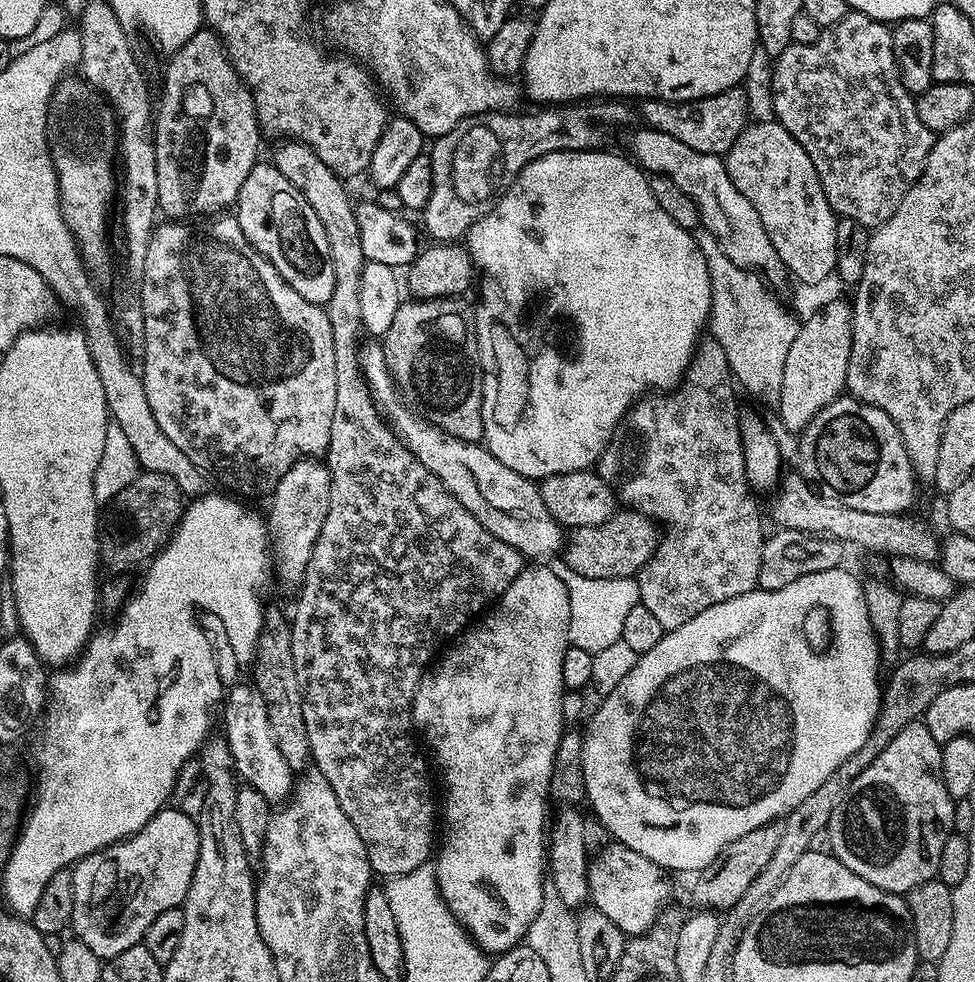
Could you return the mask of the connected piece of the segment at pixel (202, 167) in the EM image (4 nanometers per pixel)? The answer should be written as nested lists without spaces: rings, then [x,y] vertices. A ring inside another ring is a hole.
[[[201,30],[194,33],[189,40],[177,50],[171,53],[168,69],[164,72],[164,89],[158,92],[158,103],[154,108],[154,139],[156,142],[156,165],[158,166],[158,202],[159,211],[164,212],[165,217],[171,218],[176,222],[184,222],[189,218],[200,218],[205,214],[220,214],[225,210],[231,209],[236,203],[238,194],[242,190],[242,182],[246,182],[246,174],[258,163],[256,147],[260,144],[262,129],[256,117],[256,107],[252,92],[244,79],[236,73],[234,66],[228,60],[228,53],[224,51],[224,43],[217,38],[216,33],[211,30]]]

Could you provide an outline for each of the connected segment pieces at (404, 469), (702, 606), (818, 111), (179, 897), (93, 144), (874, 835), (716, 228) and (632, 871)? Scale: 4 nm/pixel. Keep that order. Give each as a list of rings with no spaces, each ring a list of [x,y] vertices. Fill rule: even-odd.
[[[291,138],[280,142],[280,145],[273,150],[270,162],[280,171],[282,178],[286,178],[286,182],[290,182],[290,186],[294,186],[294,190],[298,190],[298,194],[302,194],[306,202],[310,202],[310,210],[318,214],[318,222],[322,222],[322,230],[326,230],[326,242],[330,242],[330,258],[334,262],[334,294],[330,294],[330,302],[326,306],[330,318],[330,334],[334,334],[334,378],[336,379],[334,418],[330,418],[330,442],[326,453],[326,463],[330,474],[330,510],[326,510],[326,522],[322,522],[318,542],[314,542],[314,554],[310,554],[310,566],[306,566],[304,581],[298,585],[298,591],[295,593],[297,594],[296,617],[293,615],[290,620],[294,674],[298,674],[298,682],[304,695],[302,718],[306,722],[306,738],[310,742],[312,751],[311,763],[322,774],[322,778],[330,782],[330,790],[334,790],[334,798],[338,798],[338,806],[342,806],[346,818],[350,818],[354,830],[358,830],[358,838],[362,838],[362,846],[366,846],[366,858],[370,858],[373,873],[377,877],[391,878],[421,871],[427,865],[424,863],[427,860],[429,863],[433,855],[432,835],[435,832],[437,835],[438,832],[438,796],[437,793],[436,796],[432,793],[434,776],[433,773],[432,776],[428,773],[428,764],[420,757],[420,752],[416,749],[418,736],[412,722],[414,694],[418,690],[424,673],[429,671],[437,653],[453,637],[469,627],[473,618],[479,617],[485,609],[495,605],[502,594],[506,594],[510,582],[514,582],[514,578],[518,578],[520,571],[526,567],[526,561],[521,552],[514,550],[514,546],[506,546],[502,538],[494,538],[494,534],[490,534],[490,530],[486,530],[486,526],[482,526],[482,522],[478,522],[478,518],[474,518],[474,514],[470,514],[470,510],[466,510],[466,506],[462,506],[462,502],[458,502],[458,498],[454,498],[454,494],[450,494],[450,490],[446,490],[446,486],[422,462],[418,462],[414,454],[410,454],[408,447],[388,427],[387,420],[381,416],[376,404],[372,401],[368,383],[360,373],[358,339],[356,340],[356,335],[361,335],[362,332],[363,308],[358,294],[366,261],[354,202],[348,198],[348,192],[344,189],[345,181],[336,176],[334,170],[330,170],[330,166],[326,166],[326,162],[318,158],[318,154],[314,154],[310,146]]]
[[[711,338],[701,339],[696,345],[696,352],[692,355],[692,360],[684,372],[684,378],[676,385],[675,389],[667,394],[648,394],[636,401],[628,409],[626,415],[620,419],[620,424],[614,430],[606,450],[600,455],[598,461],[598,471],[603,480],[612,487],[616,494],[616,499],[621,505],[631,506],[635,511],[650,517],[662,526],[660,543],[656,546],[656,553],[646,562],[644,569],[638,573],[638,583],[640,585],[640,603],[658,618],[658,622],[665,630],[671,630],[682,626],[682,622],[690,622],[694,614],[702,614],[710,606],[718,602],[726,602],[730,598],[738,598],[747,592],[755,592],[758,587],[758,570],[762,566],[762,554],[764,553],[764,541],[766,531],[764,524],[760,521],[760,508],[756,505],[757,497],[754,495],[751,486],[746,478],[746,458],[744,457],[744,435],[740,432],[740,422],[742,411],[736,405],[736,392],[738,384],[730,370],[730,362],[726,362],[726,353],[722,346]]]
[[[849,11],[847,16],[842,18],[842,22],[832,25],[831,28],[825,28],[820,33],[816,42],[809,45],[800,45],[791,43],[782,54],[775,57],[772,68],[772,112],[777,124],[781,124],[794,138],[798,138],[798,146],[810,154],[810,162],[814,162],[814,170],[818,170],[818,178],[822,182],[822,190],[830,202],[830,206],[836,211],[837,217],[858,222],[862,227],[874,230],[880,224],[885,224],[898,210],[906,190],[914,186],[914,182],[922,174],[926,166],[926,158],[932,149],[934,133],[928,129],[926,122],[918,118],[916,101],[913,93],[902,86],[902,78],[898,74],[898,66],[894,62],[894,42],[892,41],[892,28],[883,20],[875,20],[866,14],[858,11]]]
[[[165,806],[138,832],[101,852],[82,858],[71,869],[74,914],[70,932],[100,961],[143,941],[150,922],[166,910],[181,907],[198,862],[200,825],[173,806]]]
[[[65,78],[60,81],[60,85],[54,90],[52,101],[48,107],[48,149],[52,151],[52,161],[54,162],[54,170],[60,187],[60,209],[63,211],[64,220],[68,223],[68,229],[72,232],[72,237],[76,239],[76,244],[80,248],[80,256],[84,260],[84,267],[92,273],[93,277],[108,276],[112,272],[112,252],[108,249],[108,211],[111,208],[113,211],[114,197],[118,192],[118,168],[114,163],[118,156],[118,125],[115,115],[104,97],[99,92],[94,91],[83,78]]]
[[[915,720],[910,722],[910,726],[905,726],[904,729],[898,730],[894,742],[890,742],[890,746],[886,746],[886,750],[882,750],[882,754],[878,754],[878,758],[874,758],[874,762],[870,762],[870,766],[866,766],[866,770],[862,770],[862,774],[858,774],[858,778],[854,778],[846,798],[840,803],[840,808],[834,810],[834,814],[827,826],[830,834],[830,846],[832,847],[831,855],[840,860],[842,866],[846,866],[851,872],[858,874],[858,878],[862,878],[887,892],[907,894],[910,890],[922,886],[922,882],[930,882],[937,879],[938,862],[942,858],[942,845],[946,842],[946,838],[953,835],[954,832],[952,823],[956,820],[956,808],[958,808],[957,801],[950,798],[950,794],[946,790],[946,782],[942,782],[942,745],[934,742],[933,736],[930,735],[930,730],[926,730],[923,722]]]
[[[640,126],[633,134],[630,156],[645,173],[670,178],[670,182],[675,182],[681,190],[690,194],[690,198],[694,198],[701,225],[718,241],[730,262],[759,274],[769,285],[783,282],[786,269],[782,258],[778,258],[778,250],[774,250],[762,226],[762,218],[758,218],[758,210],[754,210],[754,206],[750,206],[750,202],[746,202],[746,197],[739,192],[738,186],[730,182],[730,174],[721,157],[702,154],[702,150],[694,150],[678,142],[678,138],[670,138],[670,134],[662,134],[647,126]]]
[[[608,842],[597,856],[595,853],[588,861],[588,895],[591,903],[628,938],[649,932],[660,913],[669,907],[668,895],[672,888],[667,878],[665,869],[650,862],[650,858],[642,858],[638,850],[630,850],[625,844]]]

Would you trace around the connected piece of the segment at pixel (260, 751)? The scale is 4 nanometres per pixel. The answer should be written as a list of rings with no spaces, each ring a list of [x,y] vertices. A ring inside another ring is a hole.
[[[245,682],[227,689],[222,701],[224,712],[223,739],[227,740],[232,755],[232,767],[237,777],[247,787],[258,790],[269,805],[276,806],[287,801],[292,794],[294,773],[282,758],[282,750],[278,750],[278,742],[274,742],[274,733],[270,730],[270,717],[266,714],[266,702],[262,702],[262,694],[258,694],[255,684]]]

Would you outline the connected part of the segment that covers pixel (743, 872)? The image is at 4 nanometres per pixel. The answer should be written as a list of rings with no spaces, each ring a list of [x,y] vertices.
[[[782,823],[764,824],[758,830],[750,830],[750,834],[742,834],[738,842],[730,842],[710,866],[706,866],[695,877],[696,885],[692,888],[692,900],[700,910],[727,910],[735,906],[742,894],[750,887],[750,882],[762,874],[766,862],[770,862],[778,841],[782,839]]]

